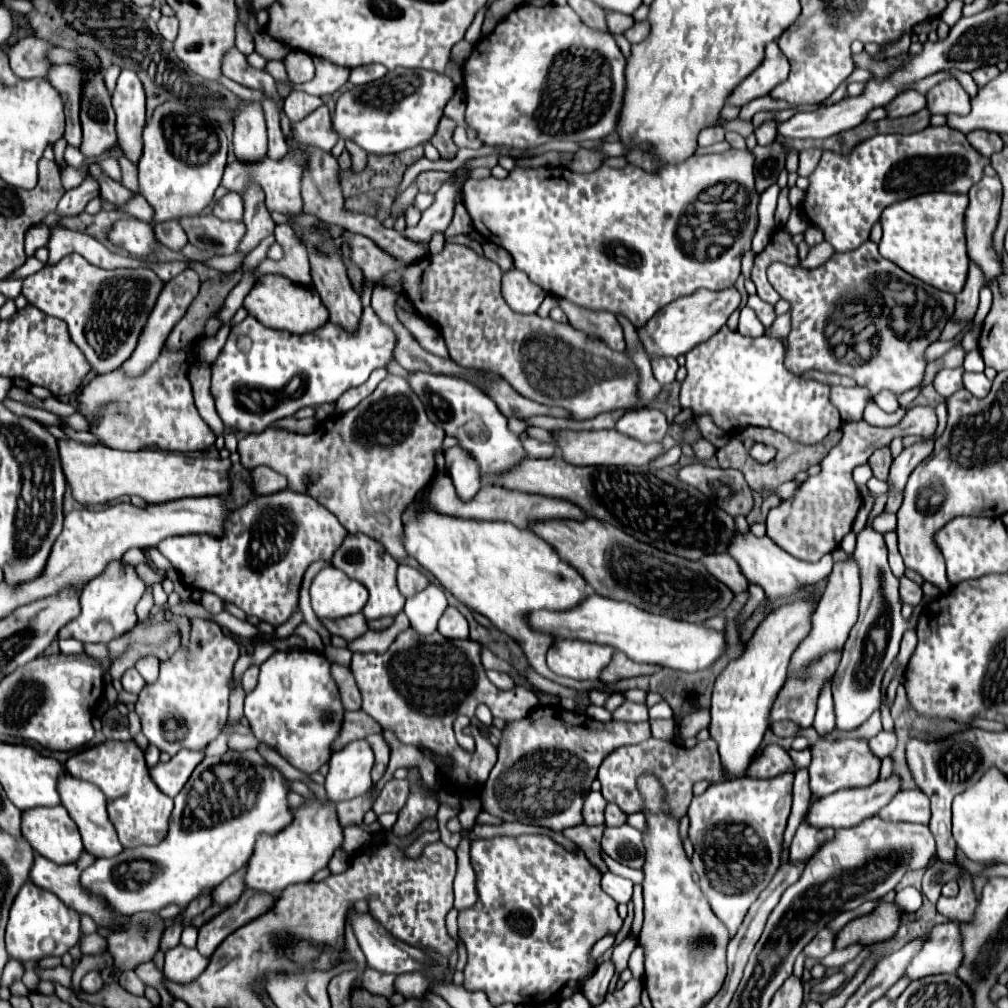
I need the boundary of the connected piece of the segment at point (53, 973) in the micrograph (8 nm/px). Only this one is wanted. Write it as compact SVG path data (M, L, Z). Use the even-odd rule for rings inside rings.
M63 966L49 968L49 970L41 970L41 972L39 972L39 968L35 968L35 972L41 976L41 980L57 980L57 982L61 982L67 988L71 986L71 970L67 970Z

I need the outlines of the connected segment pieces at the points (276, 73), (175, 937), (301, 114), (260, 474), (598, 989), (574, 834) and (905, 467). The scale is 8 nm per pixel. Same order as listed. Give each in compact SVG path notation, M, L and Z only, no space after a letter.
M272 60L267 63L265 70L271 74L275 81L281 80L281 82L287 82L287 70L285 70L285 64L283 60Z
M173 924L171 928L167 928L167 930L163 932L163 938L161 938L161 952L167 952L167 950L171 950L173 946L179 944L181 930L183 930L181 924Z
M291 92L283 102L283 112L291 122L303 120L307 114L317 110L323 104L321 98L305 94L305 92Z
M257 466L253 470L253 486L255 486L257 494L275 494L275 492L287 490L289 482L283 474L273 472L267 466Z
M605 960L603 964L597 966L597 970L593 972L593 976L585 982L583 986L583 994L585 998L591 1002L591 1006L597 1006L603 1002L607 990L609 990L609 984L613 980L613 974L615 974L615 964L613 960Z
M579 824L573 828L563 830L563 836L569 838L571 842L575 842L581 852L587 856L587 860L599 870L599 872L607 872L607 866L603 864L601 856L599 856L599 842L601 842L601 832L605 826L587 826L587 824Z
M933 436L923 442L923 444L915 444L915 446L909 446L905 448L891 464L891 470L889 470L889 478L887 482L891 484L891 488L895 492L905 492L905 484L907 484L907 478L911 476L911 472L915 470L915 466L925 460L929 454L933 452Z

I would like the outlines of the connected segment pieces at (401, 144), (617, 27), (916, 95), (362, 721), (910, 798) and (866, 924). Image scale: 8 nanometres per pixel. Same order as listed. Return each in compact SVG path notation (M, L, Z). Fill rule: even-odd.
M395 68L381 80L355 86L339 96L333 112L333 132L341 140L353 140L367 154L395 154L431 140L453 92L455 84L445 74L425 72L421 68Z
M607 12L607 26L611 34L625 34L625 30L629 30L633 24L635 22L631 16L621 16L619 12Z
M909 90L909 92L903 92L901 96L897 96L897 100L893 104L889 104L889 108L885 108L885 110L887 110L889 118L897 118L897 116L915 114L915 112L923 110L925 106L927 106L925 94L921 94L917 90Z
M361 710L345 712L341 732L339 732L337 740L331 744L331 752L341 750L347 742L367 738L367 736L377 734L377 732L381 732L381 728L377 728L377 722L373 722L371 716L365 716L365 712L361 712Z
M913 788L913 790L901 790L893 796L893 800L883 806L877 816L885 822L917 822L927 824L929 822L929 798Z
M879 904L871 914L859 916L837 932L837 948L843 950L851 944L871 946L889 940L899 926L901 910L895 904Z

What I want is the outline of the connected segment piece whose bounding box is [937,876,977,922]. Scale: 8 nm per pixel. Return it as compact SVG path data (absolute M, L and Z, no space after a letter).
M963 878L959 882L959 894L955 898L945 898L941 896L937 900L937 912L951 918L951 920L971 920L973 912L975 912L975 906L977 906L977 900L975 900L975 894L973 894L973 888L971 888L971 878Z

